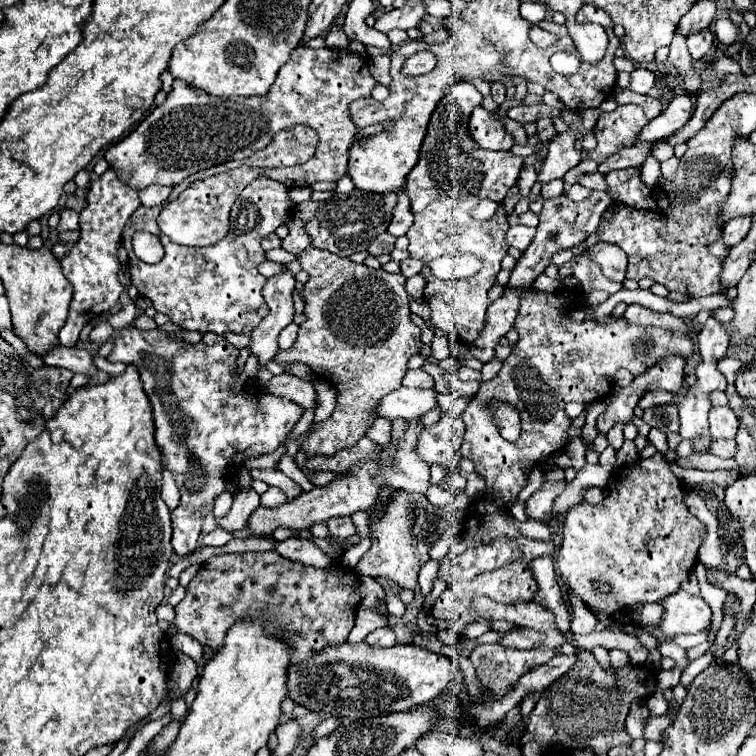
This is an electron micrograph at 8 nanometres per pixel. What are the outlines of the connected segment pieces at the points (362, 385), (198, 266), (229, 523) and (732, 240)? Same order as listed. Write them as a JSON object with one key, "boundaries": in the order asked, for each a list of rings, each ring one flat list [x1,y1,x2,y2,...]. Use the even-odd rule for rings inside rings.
{"boundaries":[[[308,247,298,259,300,259,300,263,302,263,302,269,308,271,308,275,310,275,310,281,304,285,304,289,302,289,302,293,300,293,300,297,302,297,302,301,304,301,304,315,306,315,306,321,304,321,304,323,300,325,300,329,298,329,298,339,296,339,296,343,294,343,288,351,278,351,276,357,274,357,274,361,276,361,284,371,288,371,288,363,304,363,304,365,308,365,316,375,324,377,324,379,338,391,338,401,336,401,336,409,334,409,334,413,332,413,332,417,326,419,326,421,322,421,322,423,312,423,312,435,310,435,308,441,302,445,302,451,306,451,308,457,314,457,314,455,334,455,334,453,338,453,340,449,352,447,360,437,364,437,364,433,370,429,370,425,372,425,374,419,376,419,376,401,380,401,380,397,384,397,384,395,388,395,388,393,400,389,402,379,404,379,404,375,406,375,406,371,408,371,408,367,406,367,408,359,410,359,412,355,418,355,420,349,422,349,420,327,416,327,416,325,412,323,412,319,410,319,410,301,412,301,412,299,410,299,410,295,408,295,406,289,404,289,406,277,404,277,402,273,386,273,386,271,382,271,382,269,370,269,370,267,366,267,366,265,352,263,350,259,338,257,338,255,334,255,334,253,328,253,328,251,322,251,322,249,316,249,316,247]],[[258,179,240,193,240,199,232,206,230,231,220,243,210,247,182,247,164,237,164,233,160,233,156,217,162,205,152,209,140,205,130,215,128,225,124,227,122,233,122,245,126,247,130,257,128,267,132,285,138,289,142,297,148,297,152,301,152,307,158,313,168,315,170,321,180,329,194,329,200,331,202,335,204,333,250,335,262,321,258,309,264,303,262,287,266,279,258,273,258,265,266,257,264,249,260,247,260,241,268,233,274,233,276,227,286,223,292,207,294,203,290,201,288,189,284,185,274,183,272,179],[136,231,154,233,162,241,166,255,160,263,148,265,134,255,132,235]],[[246,487,238,491,232,499,232,507,226,513,226,517,216,517,218,527,228,533,242,529,248,523,248,517,258,509,258,501,260,501,260,495,254,489]],[[740,217,740,219,736,219,736,221,730,221,728,225,724,225,724,229,722,229,722,235,724,235,724,243,728,245,728,247,734,247,736,243,740,243,744,237,746,237,746,233,750,231,750,227,752,227,752,219,750,217]]]}

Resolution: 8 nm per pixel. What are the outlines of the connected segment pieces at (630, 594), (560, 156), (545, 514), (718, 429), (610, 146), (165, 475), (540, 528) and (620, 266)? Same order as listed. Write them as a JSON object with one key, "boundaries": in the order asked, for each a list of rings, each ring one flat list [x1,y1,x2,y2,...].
{"boundaries":[[[656,453,650,459,638,459,632,465,616,469,616,473,610,475,602,503,590,505,582,501,566,513,556,563,566,585,578,593,588,607,616,613,620,609,632,609,632,603,660,603,660,599,678,591,698,561,697,552,707,533,706,527,690,515,682,503,682,489,670,463]],[[572,129,558,133,548,145,548,157,540,165,538,183,548,183,552,179,560,179,566,171,576,167,582,159,582,153,574,147,576,133]],[[546,481,528,501,526,501,526,515,530,519,550,519,552,501,564,491,564,481]],[[728,405,712,407,710,411,710,435,712,439,734,439,738,431,736,415]],[[618,105,610,113,600,113,593,133,597,140,596,149,588,151,588,157,596,163,606,161,618,149,626,147,624,137,632,139,648,123,644,111,638,105]],[[168,469,162,471,162,499,170,509,176,509,176,505,180,501,180,491,178,491,178,487,174,483,172,471,168,471]],[[514,521,514,527,522,533,530,533,532,539,544,539,544,541,550,539,550,529,548,529,546,523,540,523,540,521,524,521,524,523]],[[596,243,590,247,590,251,592,251,592,259,600,265,604,277,618,283,624,281,628,257,622,249,616,249,616,245,608,245,608,243]]]}

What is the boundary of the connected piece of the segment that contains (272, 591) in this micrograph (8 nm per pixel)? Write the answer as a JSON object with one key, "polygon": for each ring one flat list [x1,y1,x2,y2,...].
{"polygon":[[276,551,216,555,200,565,196,577,186,587,186,597,174,607,176,611,174,625,178,633,190,635,202,647,210,647,212,651,218,651,224,645,226,631,236,621,268,615,268,617,274,617,276,631,280,631,286,643,292,645,292,661,304,661,312,657,312,653,318,653,320,649,324,649,326,645,340,645,340,641,346,641,350,629,354,627,356,609,360,605,356,579,358,577,354,577,354,571,342,563,334,563,328,569,316,569,310,565,282,559]]}

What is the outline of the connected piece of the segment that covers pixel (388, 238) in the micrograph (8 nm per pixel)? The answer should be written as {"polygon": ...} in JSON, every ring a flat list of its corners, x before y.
{"polygon":[[382,233,382,235,378,235,378,237,368,245,366,251,368,251,372,257,378,257,378,255,382,255,382,253,392,253,394,241,396,241,396,237,392,237,390,233]]}

